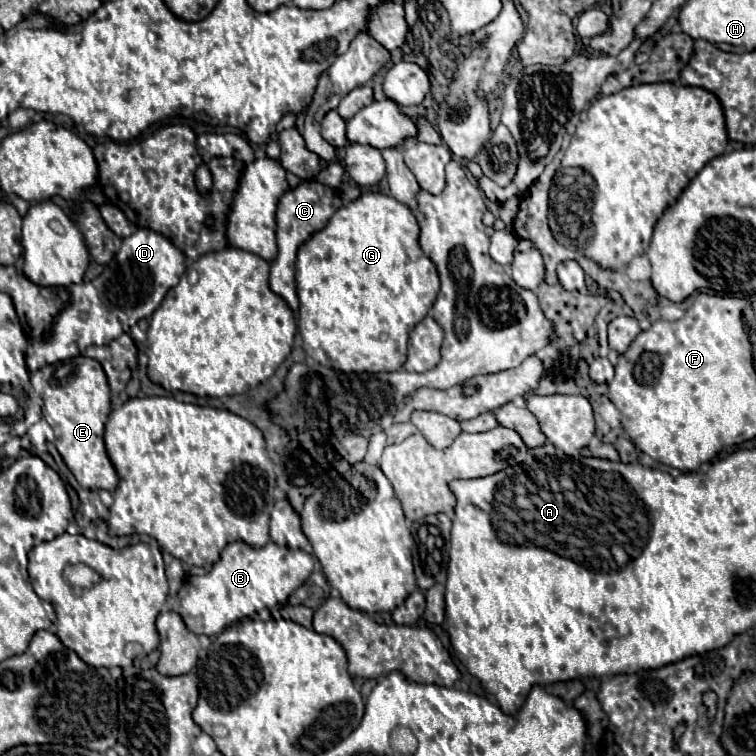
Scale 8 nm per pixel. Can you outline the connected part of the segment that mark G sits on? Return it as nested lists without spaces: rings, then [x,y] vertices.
[[[365,191],[347,207],[341,207],[325,229],[301,245],[297,253],[299,333],[311,359],[343,373],[381,373],[403,367],[409,333],[429,313],[439,293],[439,275],[419,245],[419,233],[419,223],[405,203],[383,193]]]

